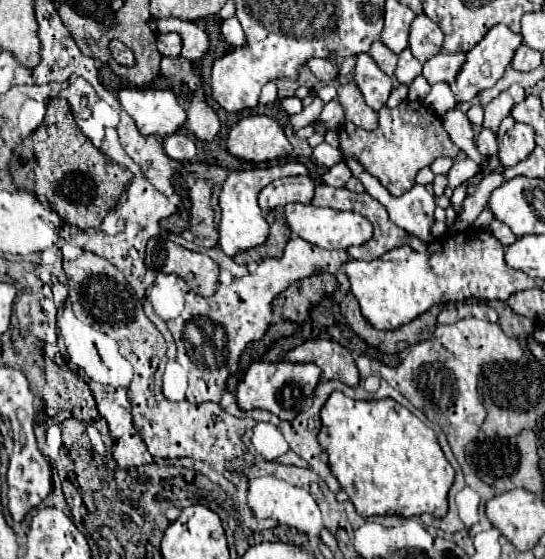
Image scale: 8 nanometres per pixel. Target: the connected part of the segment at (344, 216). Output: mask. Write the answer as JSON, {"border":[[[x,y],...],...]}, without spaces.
{"border":[[[287,204],[285,220],[293,234],[327,250],[347,250],[349,246],[365,244],[371,238],[371,222],[357,212],[341,212],[333,208],[317,208],[313,204]]]}

